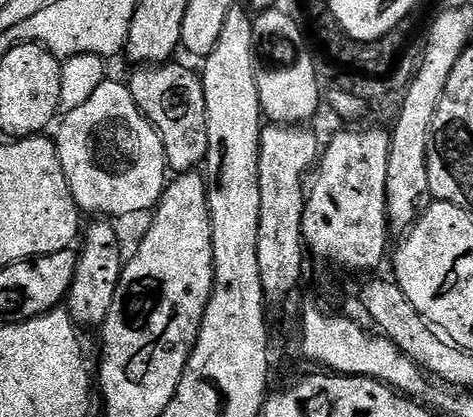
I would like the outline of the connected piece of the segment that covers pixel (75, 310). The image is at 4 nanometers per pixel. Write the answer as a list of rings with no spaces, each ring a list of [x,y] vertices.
[[[90,221],[87,227],[85,224],[84,234],[80,239],[82,251],[77,252],[76,273],[70,286],[70,294],[64,300],[65,310],[70,312],[70,320],[79,329],[101,328],[108,317],[108,309],[112,309],[112,297],[116,297],[124,266],[124,254],[122,255],[122,247],[118,244],[118,231],[113,225],[115,226],[110,221]]]

